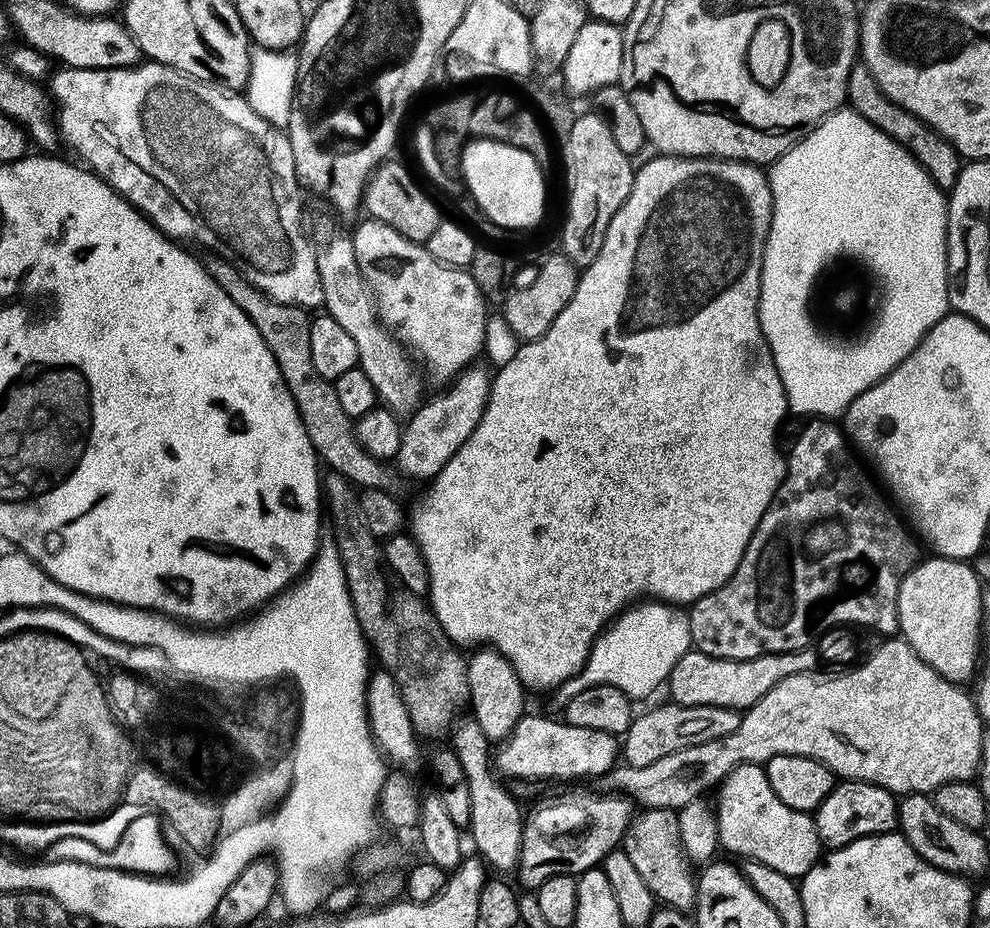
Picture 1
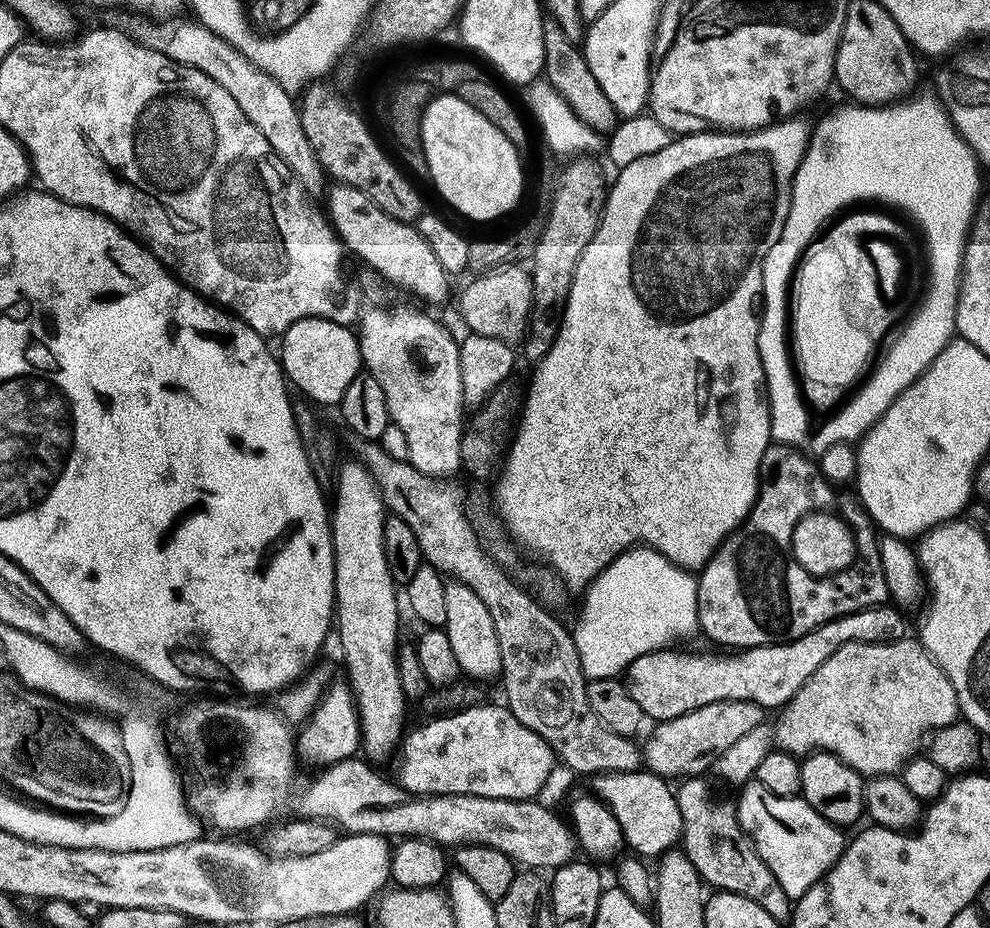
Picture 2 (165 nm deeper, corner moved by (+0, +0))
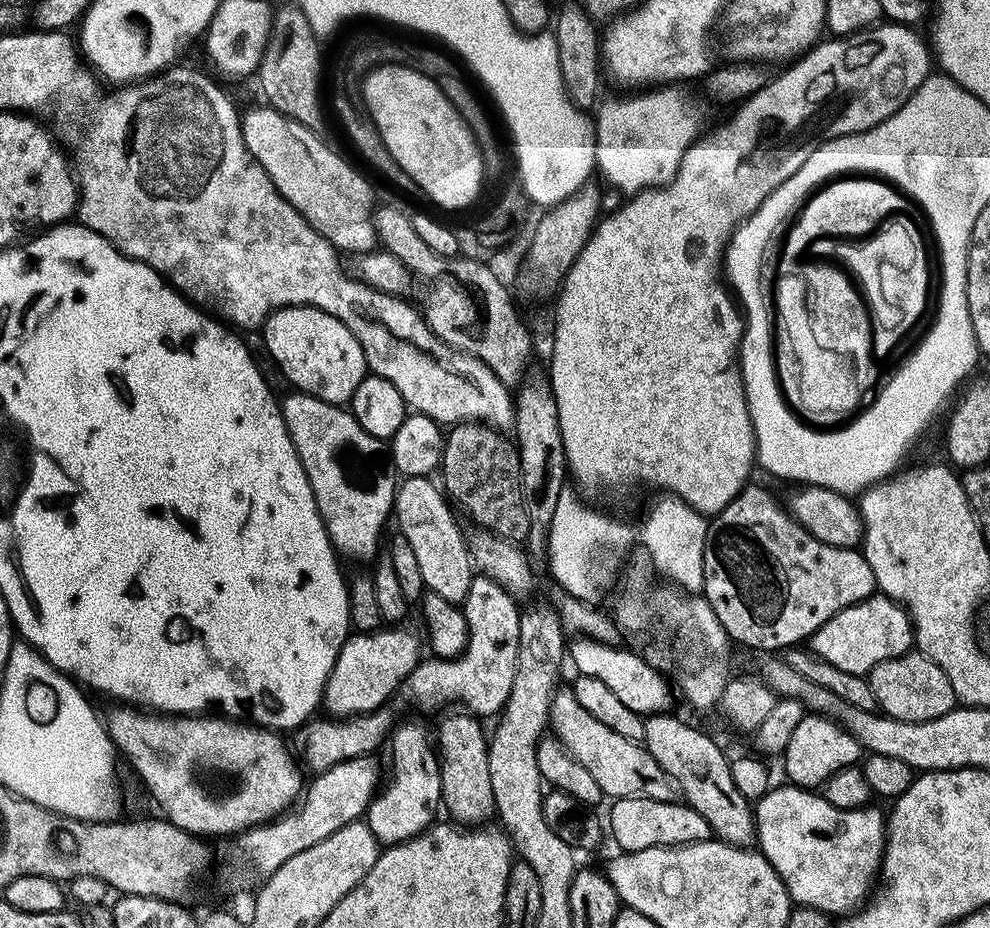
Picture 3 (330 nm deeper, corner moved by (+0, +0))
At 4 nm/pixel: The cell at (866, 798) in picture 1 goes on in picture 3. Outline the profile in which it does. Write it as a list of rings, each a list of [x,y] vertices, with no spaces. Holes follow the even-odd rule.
[[[806,714],[787,743],[782,759],[784,772],[797,788],[819,789],[835,772],[853,767],[861,759],[862,749],[842,725],[826,716]],[[860,756],[860,757],[859,757]],[[858,759],[858,760],[856,760]]]

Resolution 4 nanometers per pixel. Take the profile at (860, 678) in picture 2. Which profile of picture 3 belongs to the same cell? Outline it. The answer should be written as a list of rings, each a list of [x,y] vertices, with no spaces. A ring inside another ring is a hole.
[[[919,650],[907,652],[905,656],[899,656],[893,660],[882,662],[878,666],[874,666],[874,670],[868,673],[866,679],[870,687],[875,689],[879,711],[894,719],[905,721],[936,719],[940,715],[944,715],[957,707],[958,704],[954,690],[950,686],[950,682],[946,678],[944,671],[929,656],[925,656]]]

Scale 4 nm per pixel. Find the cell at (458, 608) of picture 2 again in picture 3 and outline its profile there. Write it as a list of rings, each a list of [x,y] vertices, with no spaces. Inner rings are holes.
[[[425,476],[405,477],[397,487],[394,518],[398,520],[399,533],[407,538],[417,555],[425,587],[446,601],[462,604],[474,575],[471,551],[466,536],[463,536],[454,518],[449,499],[441,487],[433,482],[433,479]]]

